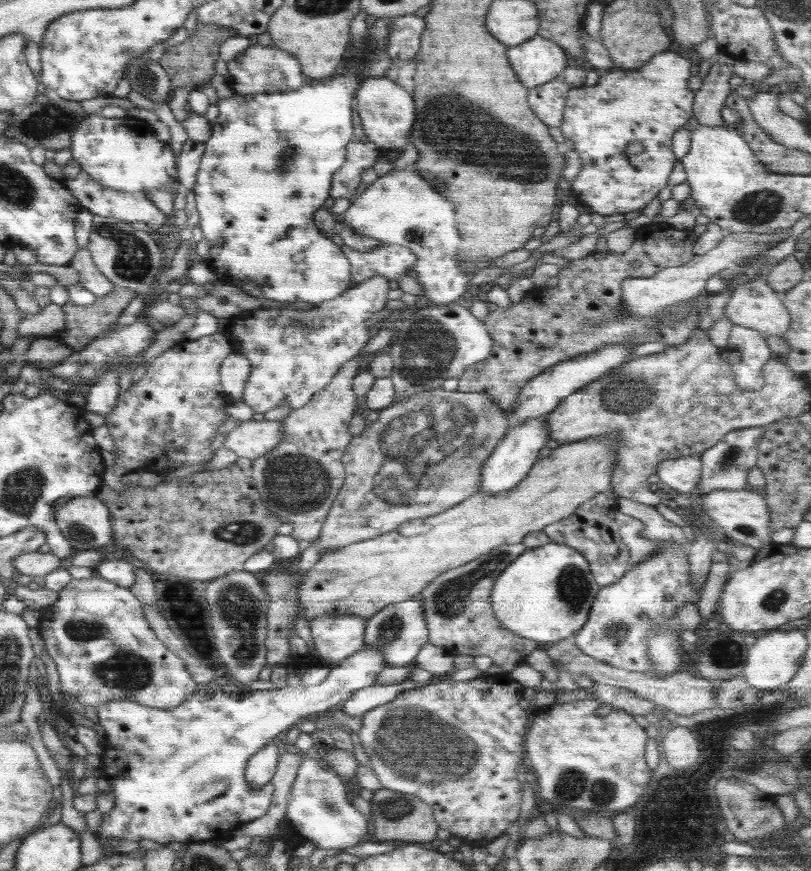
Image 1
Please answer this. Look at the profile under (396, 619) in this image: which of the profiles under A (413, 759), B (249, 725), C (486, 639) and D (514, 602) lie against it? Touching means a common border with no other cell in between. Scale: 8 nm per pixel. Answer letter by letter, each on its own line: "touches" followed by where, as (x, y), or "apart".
A: apart
B: touches (379, 651)
C: touches (423, 618)
D: apart

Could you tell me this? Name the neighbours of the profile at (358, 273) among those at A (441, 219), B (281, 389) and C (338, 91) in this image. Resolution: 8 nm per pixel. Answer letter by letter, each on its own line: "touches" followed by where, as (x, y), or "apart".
A: touches (406, 248)
B: touches (371, 277)
C: touches (349, 263)

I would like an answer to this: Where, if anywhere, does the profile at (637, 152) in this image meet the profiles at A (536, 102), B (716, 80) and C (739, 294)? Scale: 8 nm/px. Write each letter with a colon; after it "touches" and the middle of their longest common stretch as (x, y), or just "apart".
A: touches (564, 107)
B: touches (692, 103)
C: apart

